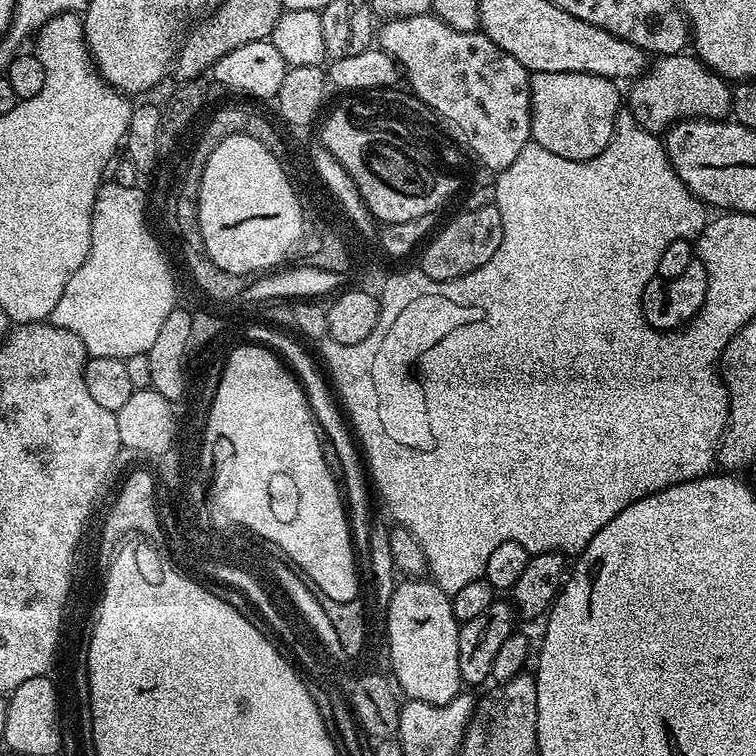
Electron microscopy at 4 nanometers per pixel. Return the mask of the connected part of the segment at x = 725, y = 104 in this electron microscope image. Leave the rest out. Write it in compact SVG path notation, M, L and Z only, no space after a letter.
M687 51L653 59L645 72L631 81L629 88L632 89L626 92L627 111L634 114L643 128L657 134L671 128L677 120L719 120L732 111L733 85L708 67L699 56Z

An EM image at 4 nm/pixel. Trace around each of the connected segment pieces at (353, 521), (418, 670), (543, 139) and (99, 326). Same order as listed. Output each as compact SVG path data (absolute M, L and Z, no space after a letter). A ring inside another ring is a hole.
M250 324L247 326L244 338L249 343L258 343L263 347L269 347L275 352L285 365L293 372L293 375L301 383L301 387L308 398L308 404L312 408L313 419L316 421L321 433L328 441L329 447L333 448L336 458L340 464L342 474L340 473L342 484L344 487L344 496L346 499L346 508L349 513L349 527L352 530L352 538L360 544L360 564L364 564L364 578L370 578L370 568L368 568L368 552L366 552L366 542L370 539L372 518L368 510L368 494L366 486L366 472L362 461L362 456L357 446L355 437L347 424L345 415L341 412L339 405L334 404L332 400L332 390L321 372L319 365L314 364L311 356L304 350L303 346L298 344L292 337L274 330L268 326L260 326L258 324Z
M404 578L389 595L387 631L392 637L396 672L404 680L404 696L409 700L445 704L462 690L458 670L460 624L454 618L452 598L428 578Z
M537 72L532 82L532 140L550 154L567 160L589 160L610 142L616 130L616 115L622 110L622 92L611 80L594 74L570 74L569 72Z
M115 182L101 183L92 211L90 254L86 254L86 262L74 270L74 278L66 282L62 298L58 298L58 306L54 306L50 317L51 324L62 330L70 330L78 337L88 356L128 360L134 354L147 354L150 346L154 346L154 338L158 338L158 330L162 330L162 322L166 322L166 314L171 313L169 305L172 304L172 284L169 283L164 264L161 264L160 254L156 251L157 237L148 233L146 220L124 224L124 216L132 212L132 216L138 216L138 208L130 206L128 196L130 194L124 192L124 186L118 186Z

